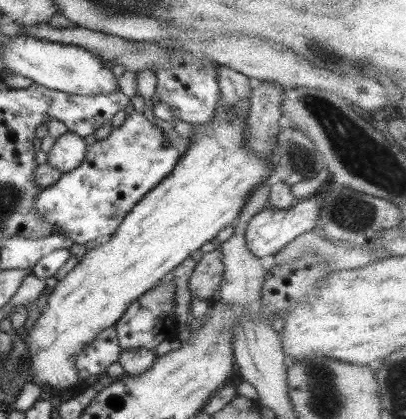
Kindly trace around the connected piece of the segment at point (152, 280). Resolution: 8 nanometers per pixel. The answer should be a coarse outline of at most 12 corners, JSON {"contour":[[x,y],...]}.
{"contour":[[251,80],[40,301],[16,375],[51,390],[273,175],[244,143]]}

